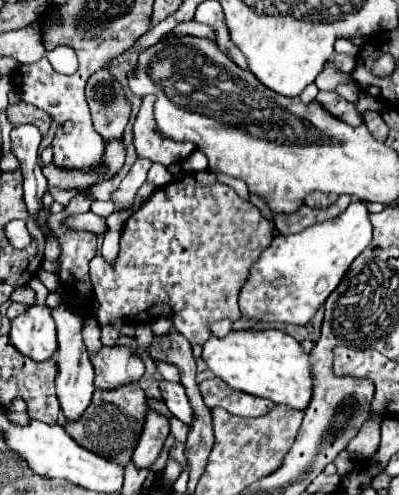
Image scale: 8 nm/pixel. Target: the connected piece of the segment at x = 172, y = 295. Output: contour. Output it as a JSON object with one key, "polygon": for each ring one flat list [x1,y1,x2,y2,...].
{"polygon":[[202,170,202,172,192,172,188,176,184,176,182,180,176,180,176,182,170,182,166,186,160,186,154,190,154,194,150,196,150,200,146,200,124,224,124,228,120,230,120,252,116,256,114,262,108,262,104,256,94,256,92,262,90,262,90,280,92,280,92,286,94,286,94,292,96,292,96,300,98,300,98,306,96,306,96,318,102,326,110,326,114,324,116,320,122,320,122,322,128,322,128,324,140,324,140,316,148,316,148,318,170,318,174,328,178,330,178,334,182,334,190,346,196,346,196,344,202,344,206,342,206,338,210,338,210,324,216,322,216,320,222,320,222,318,230,318,230,320,236,320,240,316,240,308,238,308,238,294,242,290,242,286,246,284,248,280,248,274,250,274,250,268,252,264,260,258,260,254,270,246,274,238,274,226,258,212,256,206,252,206,250,202,244,202,240,200,240,196,226,184,218,182,214,172,210,170]]}

